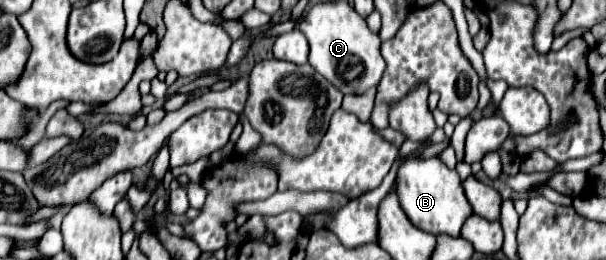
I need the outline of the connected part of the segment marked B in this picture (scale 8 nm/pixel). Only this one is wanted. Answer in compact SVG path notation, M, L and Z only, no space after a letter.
M436 157L432 159L408 159L400 169L398 169L398 197L404 213L408 219L422 231L432 233L432 235L450 235L450 237L460 237L462 225L470 215L474 215L474 209L470 207L462 181L456 171L448 169L442 161Z

